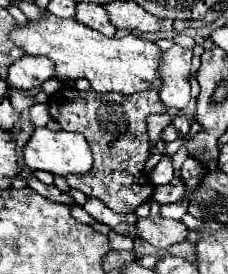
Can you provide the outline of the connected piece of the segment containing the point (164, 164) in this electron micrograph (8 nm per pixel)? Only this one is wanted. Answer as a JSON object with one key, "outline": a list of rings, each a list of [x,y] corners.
{"outline":[[[163,156],[163,158],[159,160],[159,164],[151,170],[149,178],[153,180],[153,184],[155,184],[155,186],[159,186],[159,184],[169,184],[169,182],[175,178],[171,158],[169,158],[169,156]]]}

